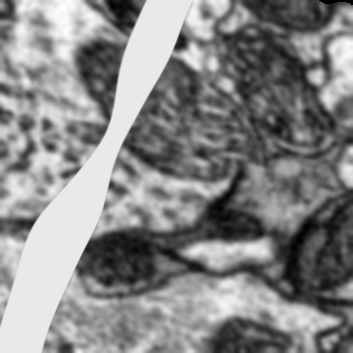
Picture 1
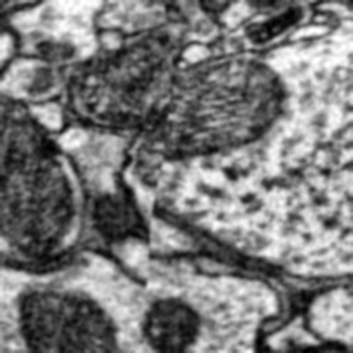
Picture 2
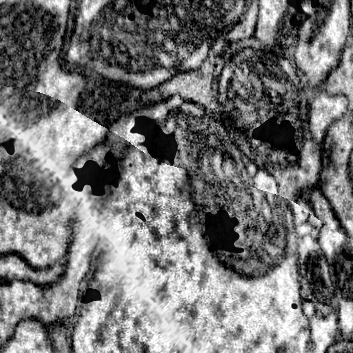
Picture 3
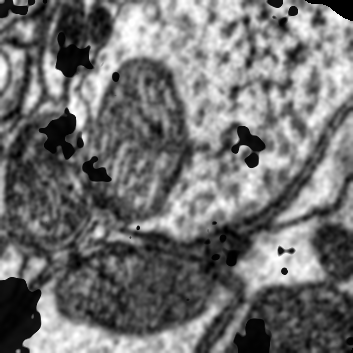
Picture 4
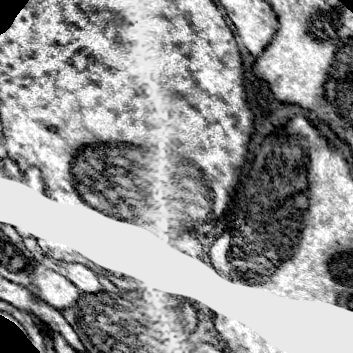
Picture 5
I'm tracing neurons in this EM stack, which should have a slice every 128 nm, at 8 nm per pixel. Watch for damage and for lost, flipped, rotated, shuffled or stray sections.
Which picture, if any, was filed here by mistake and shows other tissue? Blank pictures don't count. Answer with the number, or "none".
none

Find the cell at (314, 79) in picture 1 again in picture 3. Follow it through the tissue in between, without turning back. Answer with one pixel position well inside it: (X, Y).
(324, 112)

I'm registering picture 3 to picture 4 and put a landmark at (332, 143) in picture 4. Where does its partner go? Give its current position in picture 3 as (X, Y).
(72, 284)

